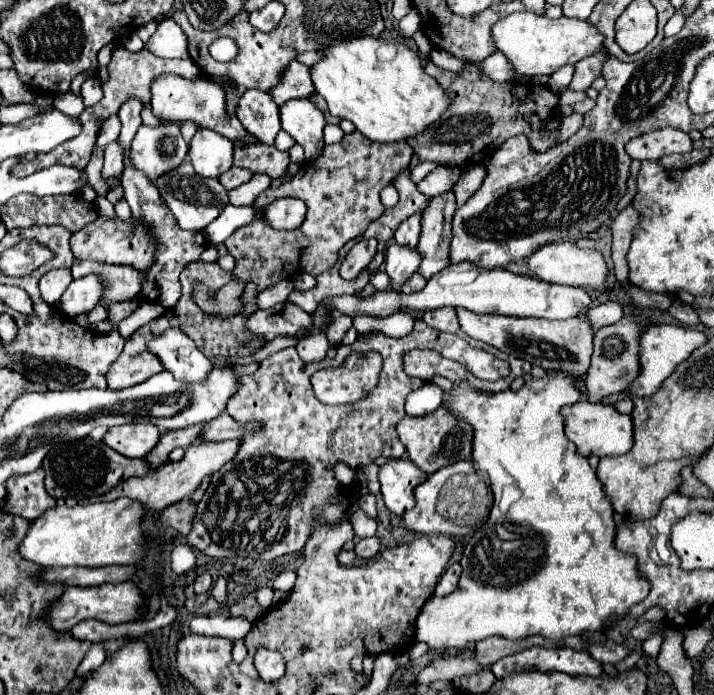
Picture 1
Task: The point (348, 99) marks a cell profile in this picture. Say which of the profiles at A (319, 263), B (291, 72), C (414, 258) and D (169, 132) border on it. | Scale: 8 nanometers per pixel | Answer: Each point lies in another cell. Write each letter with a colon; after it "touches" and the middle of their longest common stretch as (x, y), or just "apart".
A: touches (375, 140)
B: touches (311, 80)
C: apart
D: apart

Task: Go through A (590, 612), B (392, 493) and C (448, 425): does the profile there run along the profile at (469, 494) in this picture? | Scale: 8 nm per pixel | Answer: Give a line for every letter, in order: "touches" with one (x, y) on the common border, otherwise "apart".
A: touches (491, 491)
B: touches (413, 496)
C: touches (449, 464)

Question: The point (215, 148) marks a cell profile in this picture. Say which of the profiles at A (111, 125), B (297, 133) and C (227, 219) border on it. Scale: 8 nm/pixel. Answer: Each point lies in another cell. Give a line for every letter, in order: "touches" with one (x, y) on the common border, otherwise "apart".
A: apart
B: apart
C: apart

